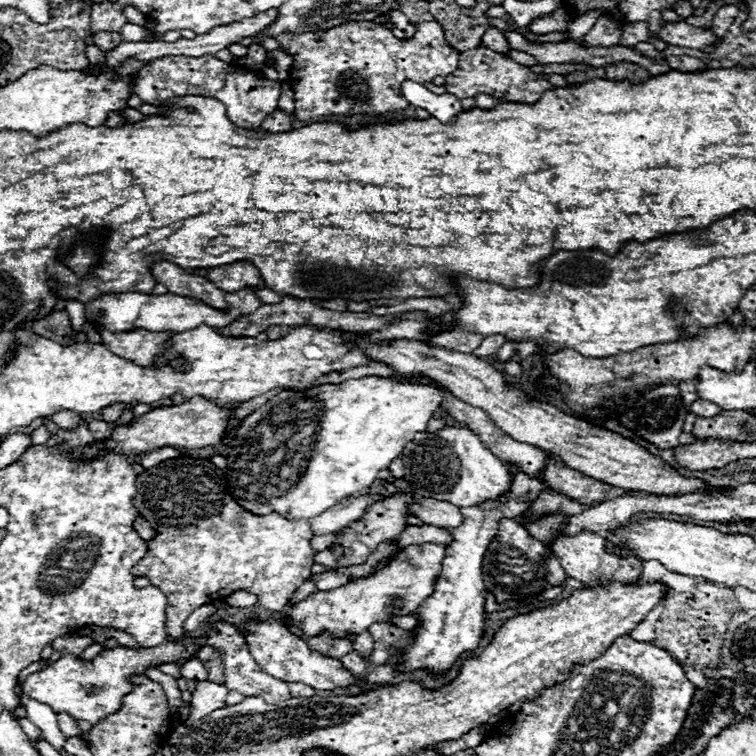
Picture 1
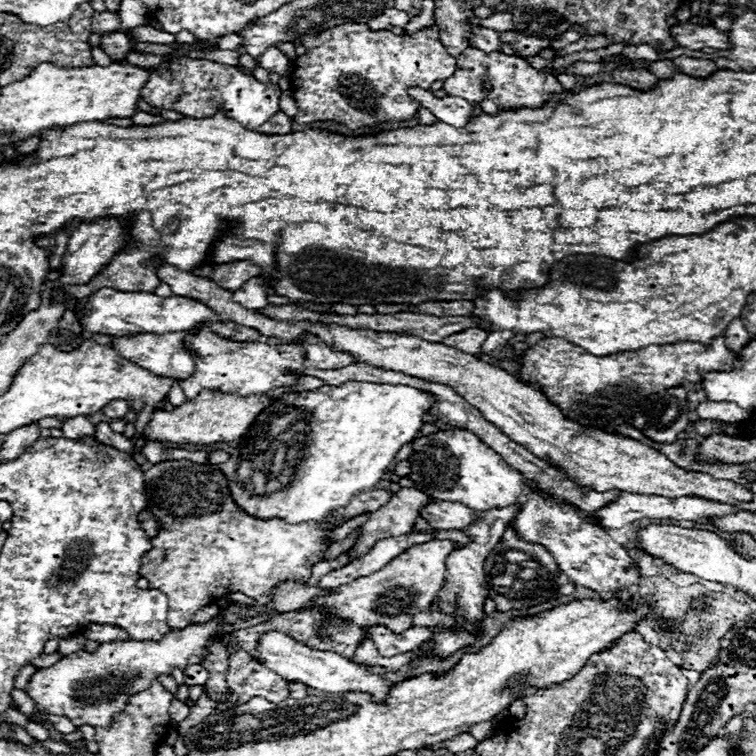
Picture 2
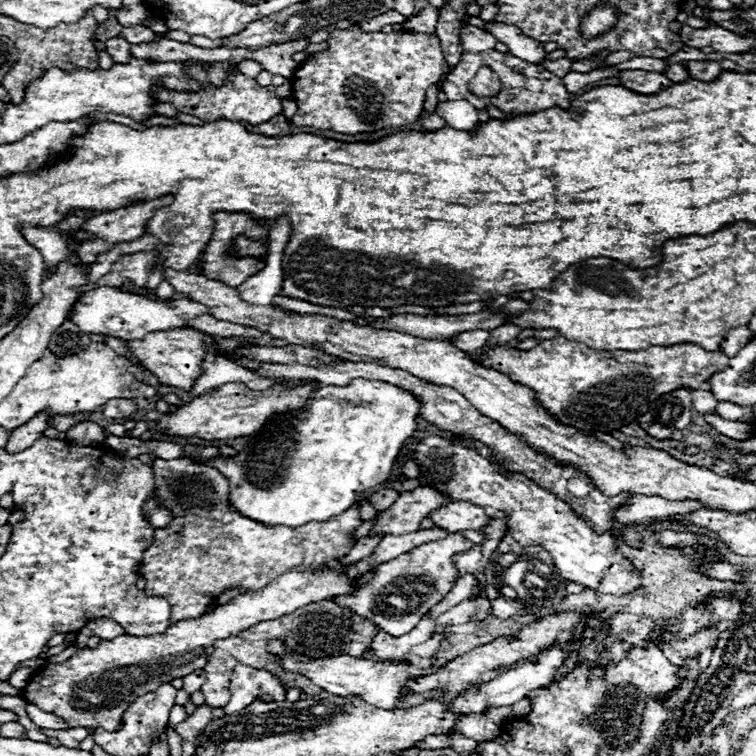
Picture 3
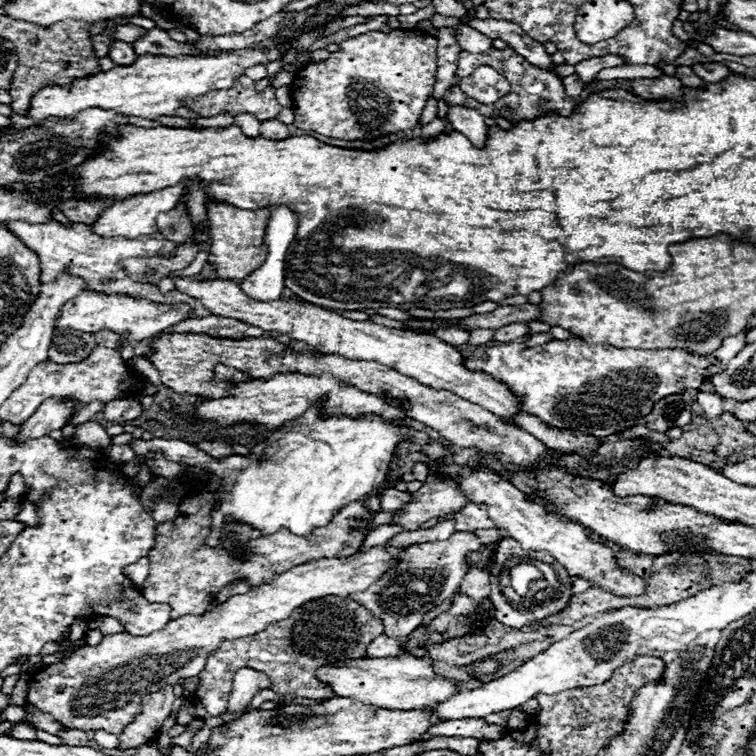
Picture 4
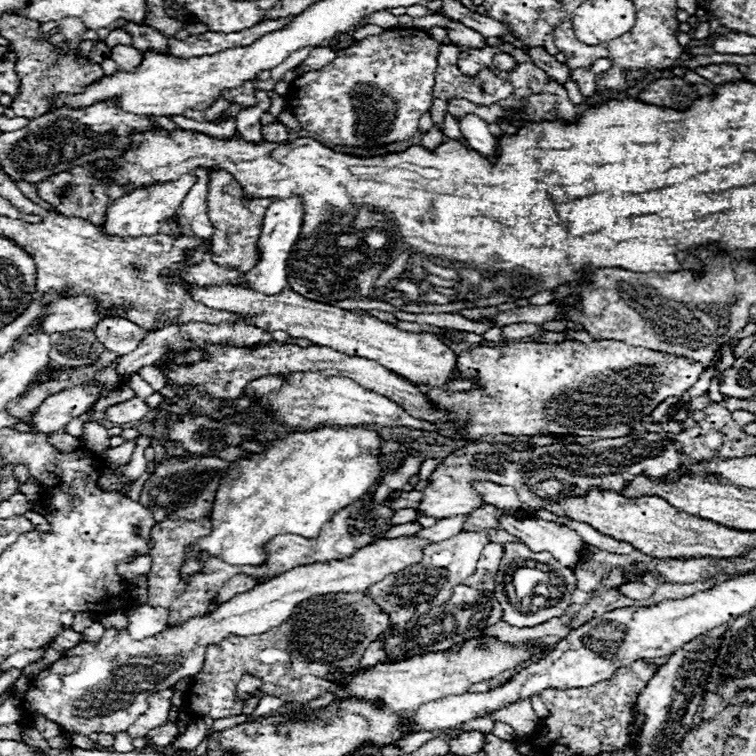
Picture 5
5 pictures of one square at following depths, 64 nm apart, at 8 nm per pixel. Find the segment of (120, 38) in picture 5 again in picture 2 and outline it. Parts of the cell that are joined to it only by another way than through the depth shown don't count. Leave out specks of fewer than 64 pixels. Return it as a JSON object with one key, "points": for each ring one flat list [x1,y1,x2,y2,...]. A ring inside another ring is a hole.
{"points":[[140,26,134,30,134,42,152,42,152,44,170,44,176,40,176,34,170,32,162,32,150,26]]}

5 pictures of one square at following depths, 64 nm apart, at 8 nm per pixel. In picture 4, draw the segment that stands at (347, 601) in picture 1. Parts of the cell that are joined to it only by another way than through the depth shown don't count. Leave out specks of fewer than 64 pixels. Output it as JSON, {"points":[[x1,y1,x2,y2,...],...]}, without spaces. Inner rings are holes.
{"points":[[454,532,444,542,426,542,424,546,412,546,398,558,398,564,394,568,382,574,378,582,374,582,368,590,356,594,356,602,364,606,372,616,382,620,386,636,404,638,416,630,416,626,420,626,426,612,454,594,456,586,460,586,460,580,468,572,468,566,464,564,466,554,478,550,480,546,482,544,476,536,460,532]]}

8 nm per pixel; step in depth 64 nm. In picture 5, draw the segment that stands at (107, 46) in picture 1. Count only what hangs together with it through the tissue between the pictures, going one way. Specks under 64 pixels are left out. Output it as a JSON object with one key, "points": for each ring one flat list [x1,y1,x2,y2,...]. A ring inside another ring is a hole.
{"points":[[118,44,118,46,114,46,114,48,112,48,110,58,118,64,118,68,122,68,122,70,132,70,134,66,138,66,138,64,140,64,142,54,140,54,136,48,132,48,132,46]]}

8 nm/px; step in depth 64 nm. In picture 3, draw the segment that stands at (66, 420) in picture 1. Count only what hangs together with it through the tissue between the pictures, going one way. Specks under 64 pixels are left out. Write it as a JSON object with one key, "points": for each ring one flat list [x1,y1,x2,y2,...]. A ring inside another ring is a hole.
{"points":[[84,420,76,422,72,428,66,430,66,440,76,446,94,446,94,444,100,446,104,442,104,432,98,424]]}

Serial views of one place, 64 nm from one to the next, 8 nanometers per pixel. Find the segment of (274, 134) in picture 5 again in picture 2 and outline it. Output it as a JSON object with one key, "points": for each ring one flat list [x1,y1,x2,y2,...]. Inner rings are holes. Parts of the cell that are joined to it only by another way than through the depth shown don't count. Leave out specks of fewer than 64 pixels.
{"points":[[280,112,280,114,274,114,268,122,264,122,264,126,258,126,256,132,262,132,262,134,288,134,290,132,290,122,292,122,292,118,286,116,284,112]]}

